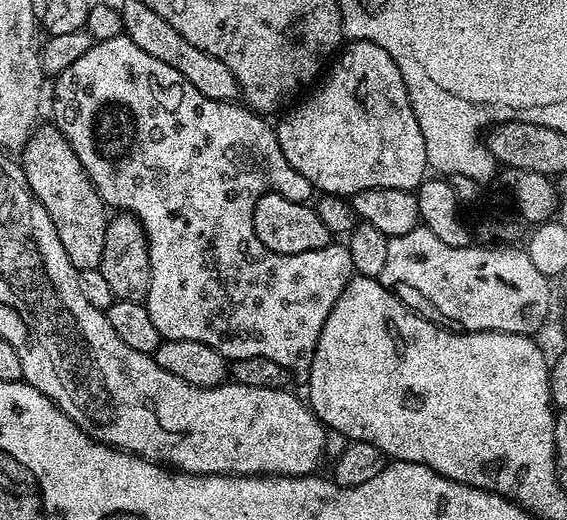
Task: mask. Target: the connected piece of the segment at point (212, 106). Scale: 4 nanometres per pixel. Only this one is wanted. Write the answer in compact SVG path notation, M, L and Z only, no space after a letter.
M126 34L113 37L109 41L92 42L89 50L82 57L77 57L77 61L69 65L69 69L54 76L53 83L55 83L55 100L52 101L51 107L55 110L54 126L58 127L59 132L67 138L69 145L73 145L77 161L85 165L85 173L89 173L91 184L98 189L108 208L118 209L123 213L134 213L145 229L151 266L151 280L145 306L149 317L153 317L153 325L157 325L160 337L177 341L201 341L201 345L217 349L217 353L221 353L228 361L245 357L269 357L269 361L285 365L292 373L310 372L321 331L325 329L325 321L333 307L337 305L341 293L347 288L347 282L352 279L353 268L346 246L343 245L339 247L328 245L316 251L296 255L278 255L265 249L265 245L261 245L253 229L253 209L260 197L273 194L283 195L287 199L307 201L310 200L310 195L313 195L311 182L301 177L301 173L297 173L297 169L293 169L289 161L285 161L285 153L281 153L279 139L275 136L275 127L267 124L262 114L238 102L222 103L205 97L205 93L201 93L201 89L194 87L181 72L173 69L173 65L165 65L165 61L149 57L149 53L145 53L145 49L139 48L138 45L133 45L133 41L128 39Z

